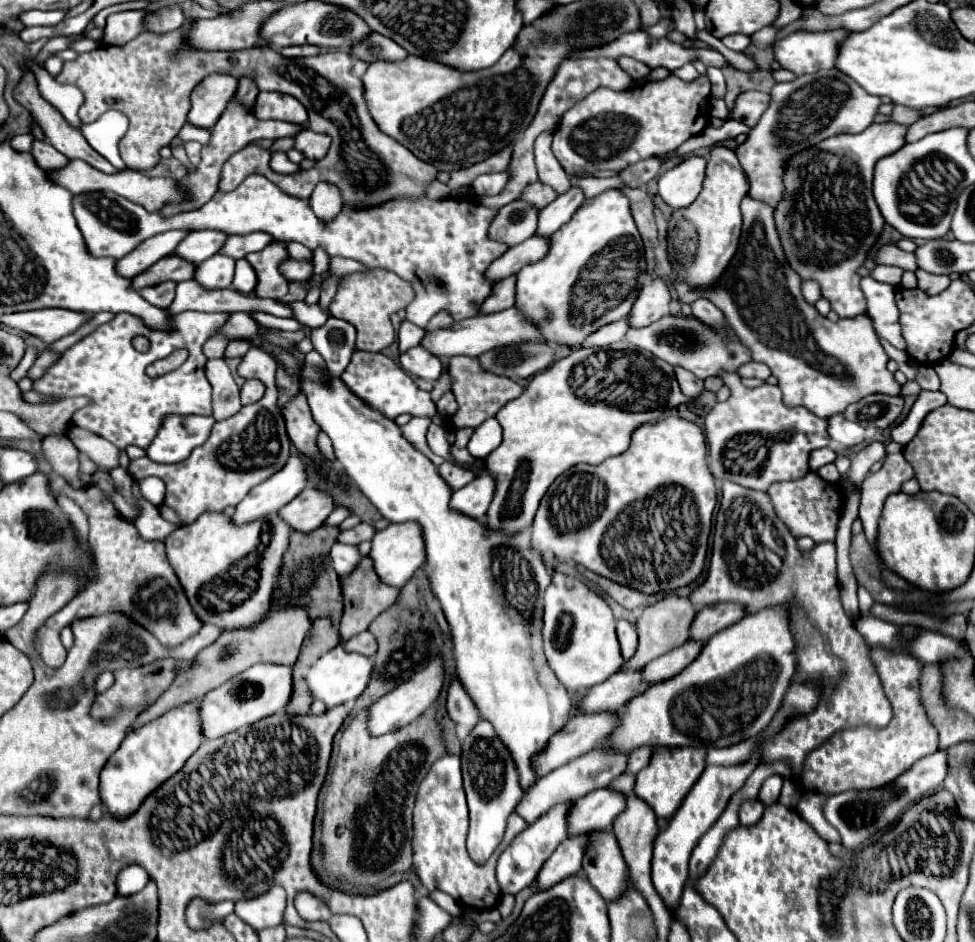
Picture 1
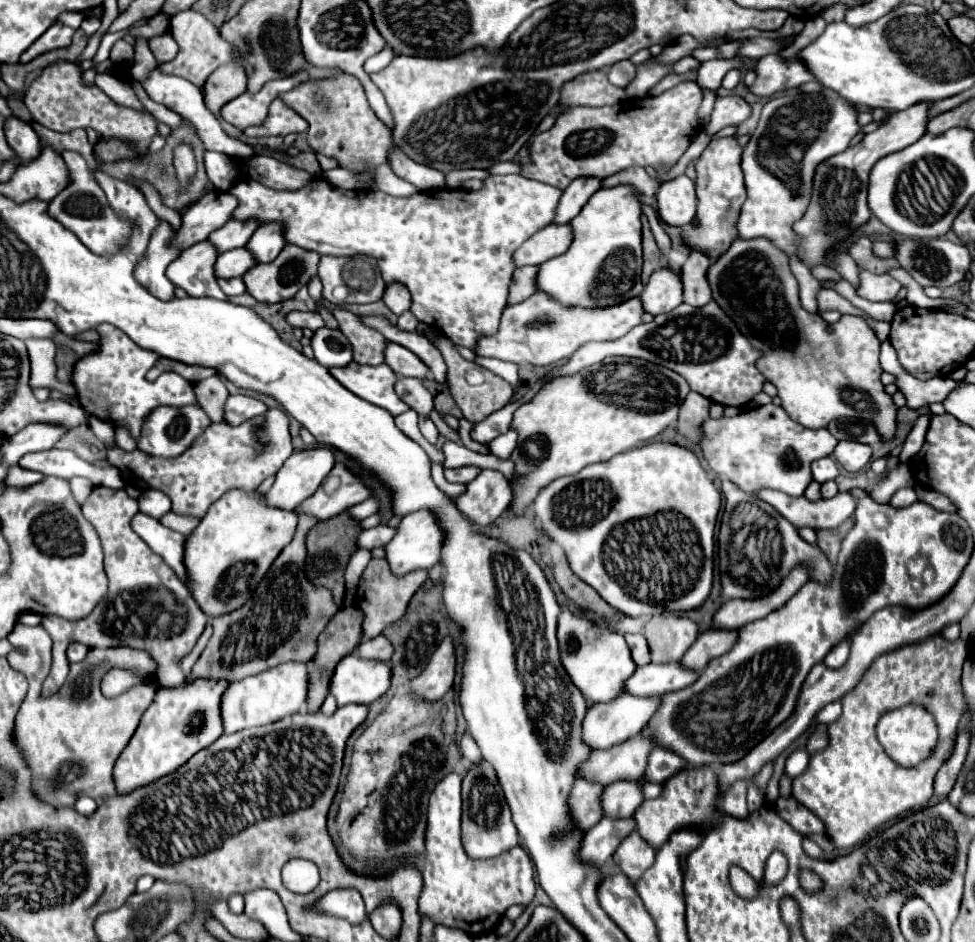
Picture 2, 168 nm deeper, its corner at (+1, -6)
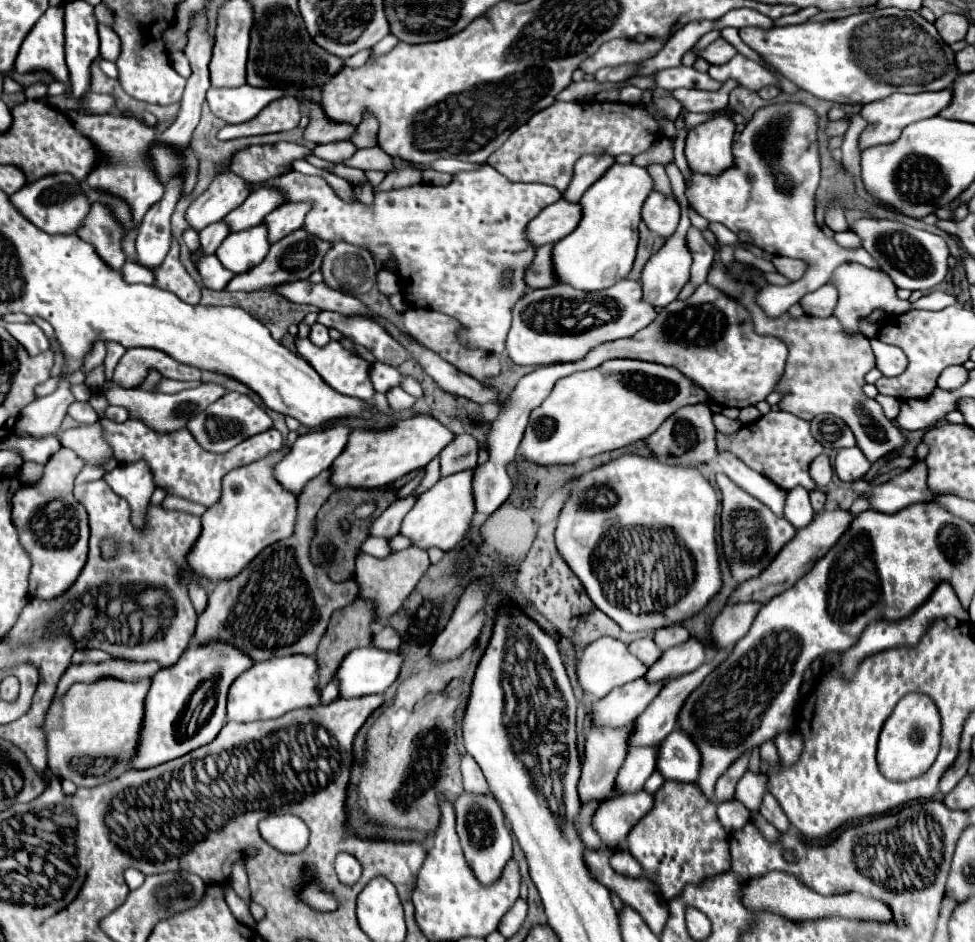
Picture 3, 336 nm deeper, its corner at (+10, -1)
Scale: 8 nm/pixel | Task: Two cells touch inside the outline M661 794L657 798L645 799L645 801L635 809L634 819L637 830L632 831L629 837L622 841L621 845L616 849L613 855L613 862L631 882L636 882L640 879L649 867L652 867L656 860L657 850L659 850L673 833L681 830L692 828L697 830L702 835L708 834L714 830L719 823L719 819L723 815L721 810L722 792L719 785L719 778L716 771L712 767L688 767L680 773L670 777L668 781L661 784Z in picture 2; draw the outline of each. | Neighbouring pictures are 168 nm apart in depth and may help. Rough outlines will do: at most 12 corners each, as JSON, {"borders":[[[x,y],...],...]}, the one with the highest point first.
{"borders":[[[688,767],[635,809],[659,850],[673,833],[714,830],[723,815],[712,767]],[[632,831],[613,855],[631,882],[640,879],[657,852]]]}

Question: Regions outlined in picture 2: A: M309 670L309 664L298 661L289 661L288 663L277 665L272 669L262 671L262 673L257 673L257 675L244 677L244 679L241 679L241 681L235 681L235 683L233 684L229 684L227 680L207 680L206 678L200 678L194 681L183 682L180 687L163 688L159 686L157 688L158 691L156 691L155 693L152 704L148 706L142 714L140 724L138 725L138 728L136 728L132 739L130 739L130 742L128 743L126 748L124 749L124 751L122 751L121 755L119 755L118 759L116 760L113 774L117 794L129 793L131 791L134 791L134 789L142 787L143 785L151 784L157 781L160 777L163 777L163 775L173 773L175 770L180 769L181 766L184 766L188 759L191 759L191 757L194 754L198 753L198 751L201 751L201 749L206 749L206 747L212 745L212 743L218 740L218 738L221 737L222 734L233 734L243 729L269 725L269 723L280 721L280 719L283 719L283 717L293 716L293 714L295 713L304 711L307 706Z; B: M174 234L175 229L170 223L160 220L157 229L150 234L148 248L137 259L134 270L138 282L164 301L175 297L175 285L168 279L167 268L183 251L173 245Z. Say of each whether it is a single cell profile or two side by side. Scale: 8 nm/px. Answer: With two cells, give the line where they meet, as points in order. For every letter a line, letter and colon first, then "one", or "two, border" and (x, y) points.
A: two, border (229, 684), (221, 696), (220, 703), (220, 715), (224, 733)
B: one

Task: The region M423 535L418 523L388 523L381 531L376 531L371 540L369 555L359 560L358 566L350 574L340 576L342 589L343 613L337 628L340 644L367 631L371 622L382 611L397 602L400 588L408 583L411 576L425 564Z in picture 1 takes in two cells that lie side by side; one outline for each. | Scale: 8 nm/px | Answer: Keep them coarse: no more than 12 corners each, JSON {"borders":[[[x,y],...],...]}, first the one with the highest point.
{"borders":[[[388,523],[369,559],[386,585],[403,588],[425,564],[418,523]],[[369,556],[340,576],[340,644],[397,602]]]}

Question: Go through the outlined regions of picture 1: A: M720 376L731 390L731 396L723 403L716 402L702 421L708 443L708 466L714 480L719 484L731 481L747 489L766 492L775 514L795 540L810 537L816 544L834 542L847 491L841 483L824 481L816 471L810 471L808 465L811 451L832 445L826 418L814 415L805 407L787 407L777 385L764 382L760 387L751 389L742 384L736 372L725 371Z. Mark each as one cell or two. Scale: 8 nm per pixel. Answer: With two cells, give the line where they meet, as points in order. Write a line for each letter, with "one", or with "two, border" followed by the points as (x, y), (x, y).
A: two, border (809, 469), (801, 477), (787, 481), (775, 481), (766, 492)

